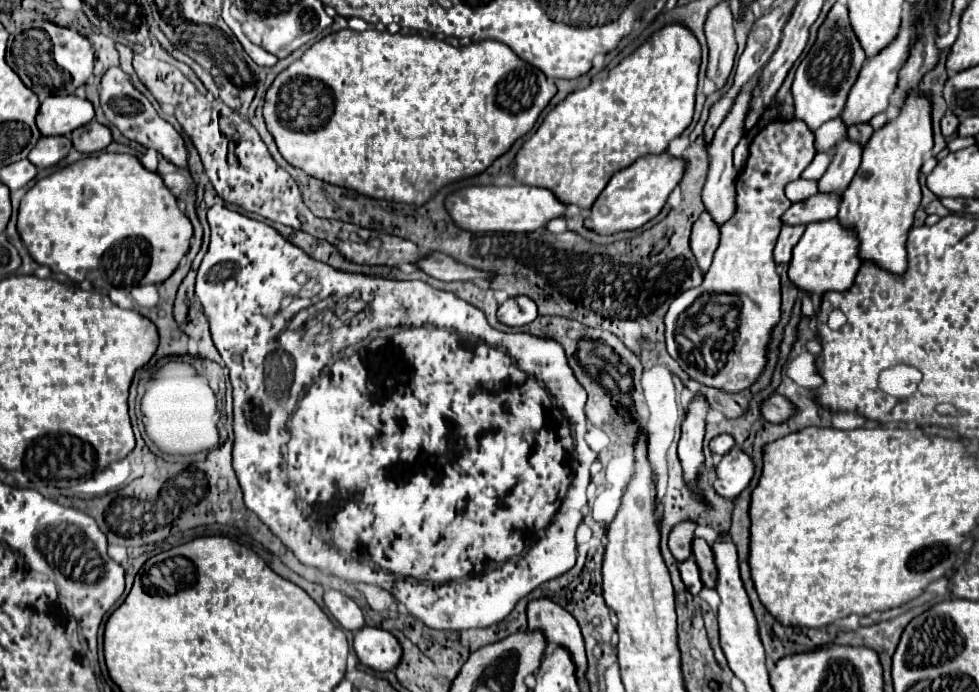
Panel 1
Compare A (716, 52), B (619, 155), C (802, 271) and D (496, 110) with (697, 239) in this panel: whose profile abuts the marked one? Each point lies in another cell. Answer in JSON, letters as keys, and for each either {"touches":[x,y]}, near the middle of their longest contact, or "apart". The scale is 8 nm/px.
{"A":"apart","B":"apart","C":"apart","D":"apart"}

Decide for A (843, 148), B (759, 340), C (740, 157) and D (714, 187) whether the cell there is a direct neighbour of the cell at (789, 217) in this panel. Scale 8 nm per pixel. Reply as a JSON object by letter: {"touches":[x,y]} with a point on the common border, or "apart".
{"A":{"touches":[829,190]},"B":{"touches":[785,211]},"C":"apart","D":"apart"}

